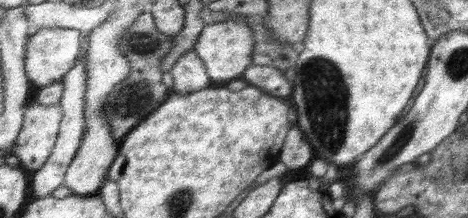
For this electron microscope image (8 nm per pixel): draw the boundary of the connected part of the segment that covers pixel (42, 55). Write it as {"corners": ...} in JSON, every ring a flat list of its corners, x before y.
{"corners":[[43,28,33,32,27,43,24,68,28,80,38,88,53,84,55,81,62,81,77,63,77,56,80,55,80,40,82,33,78,29,69,28]]}

